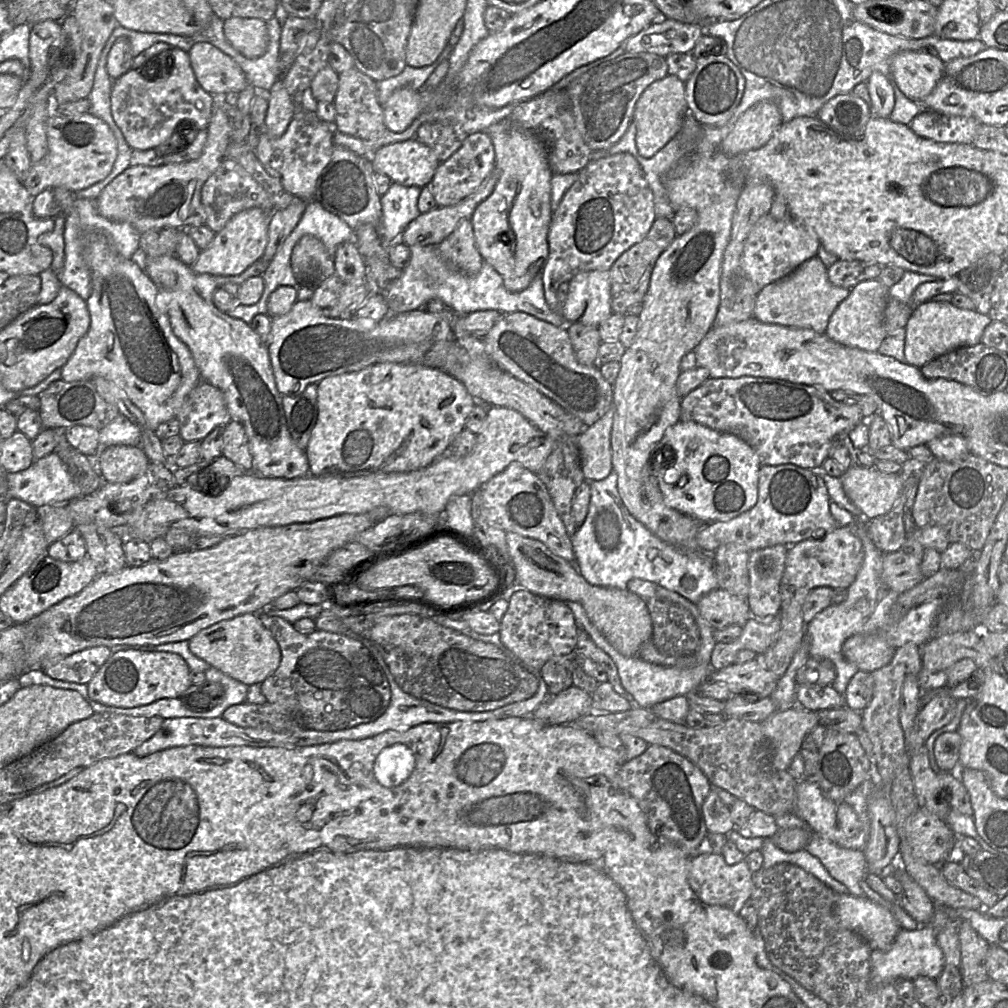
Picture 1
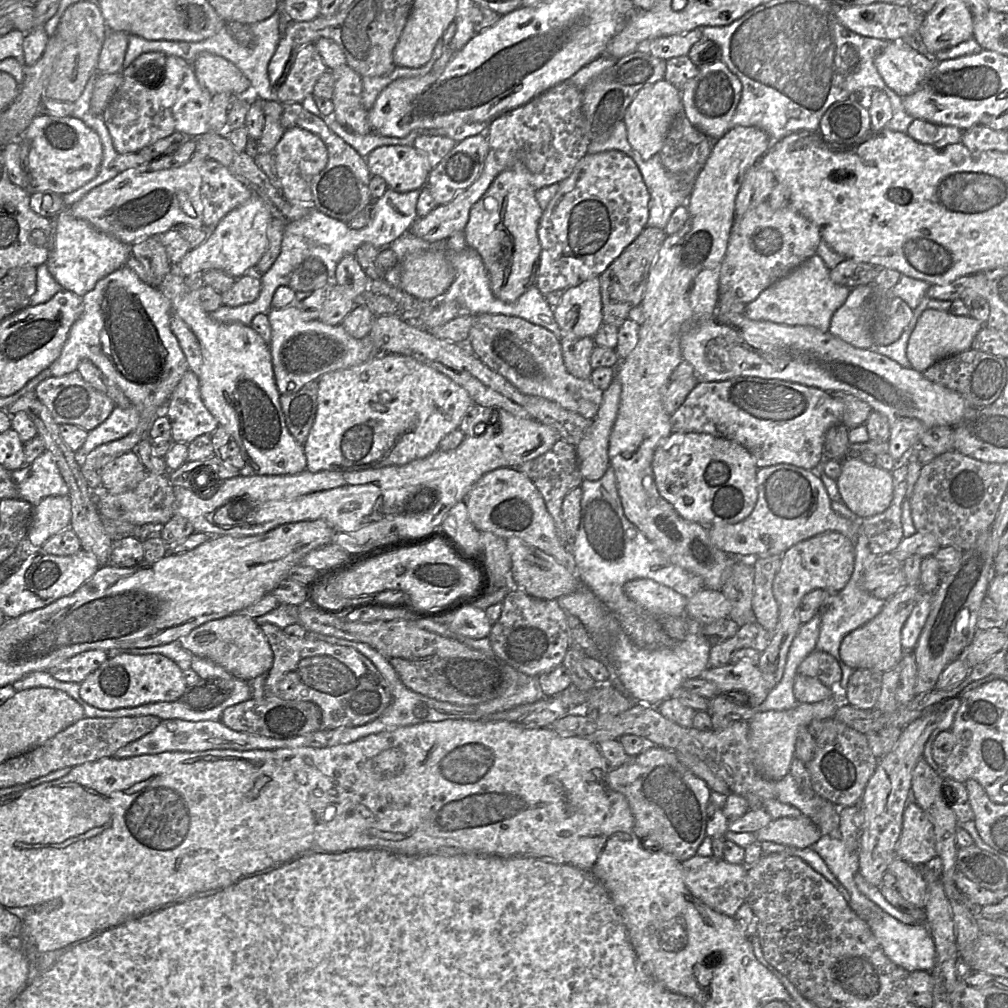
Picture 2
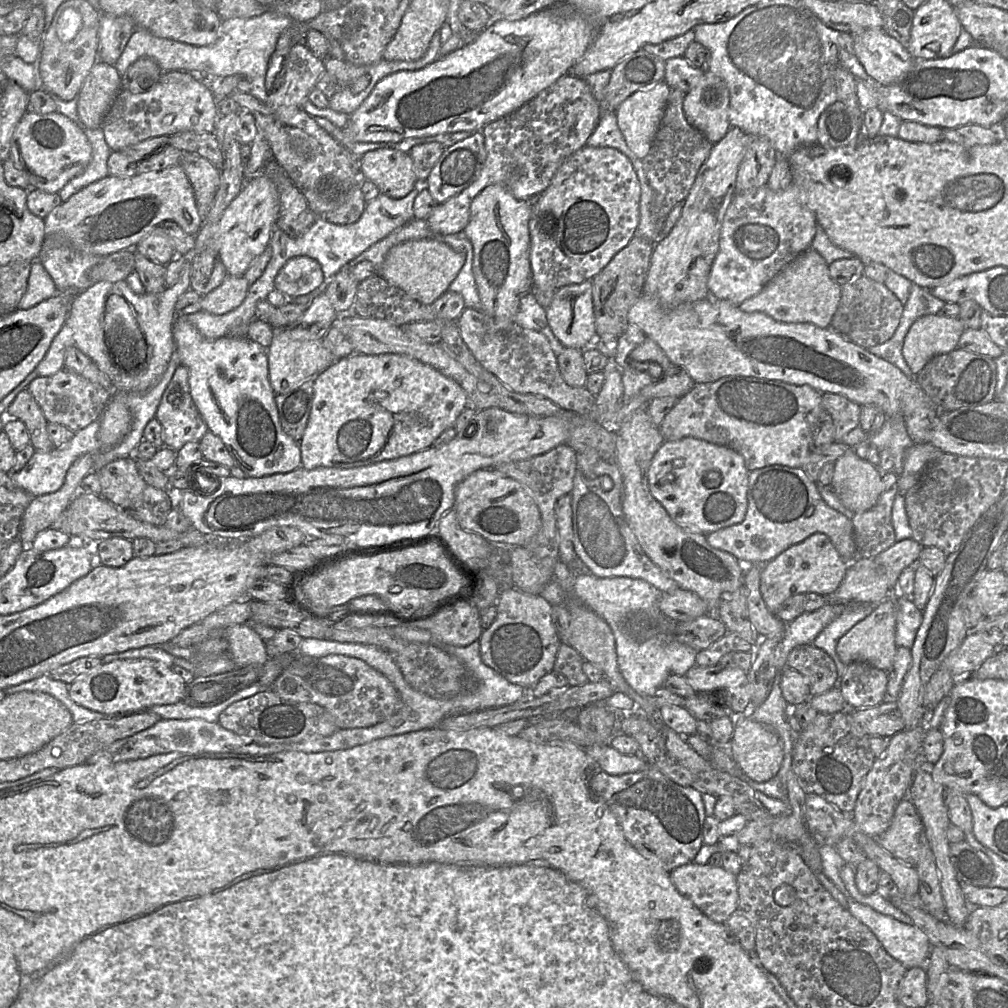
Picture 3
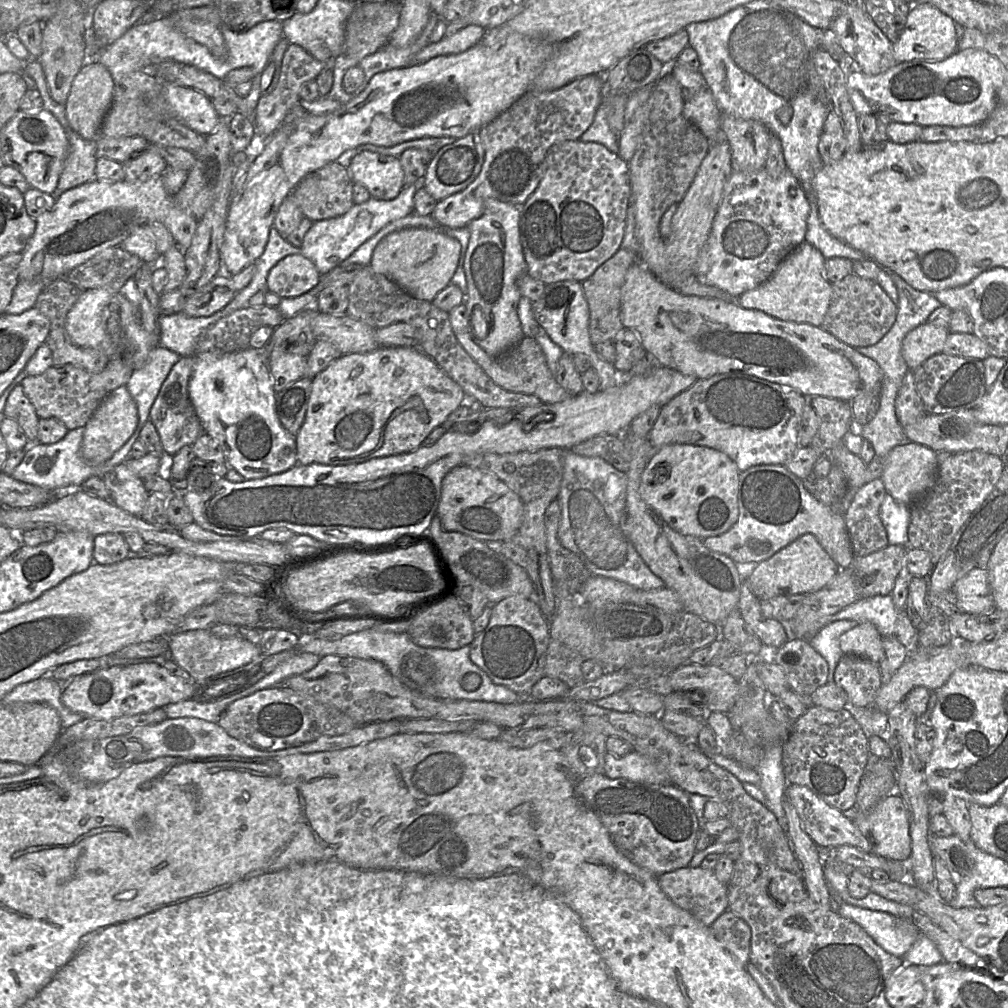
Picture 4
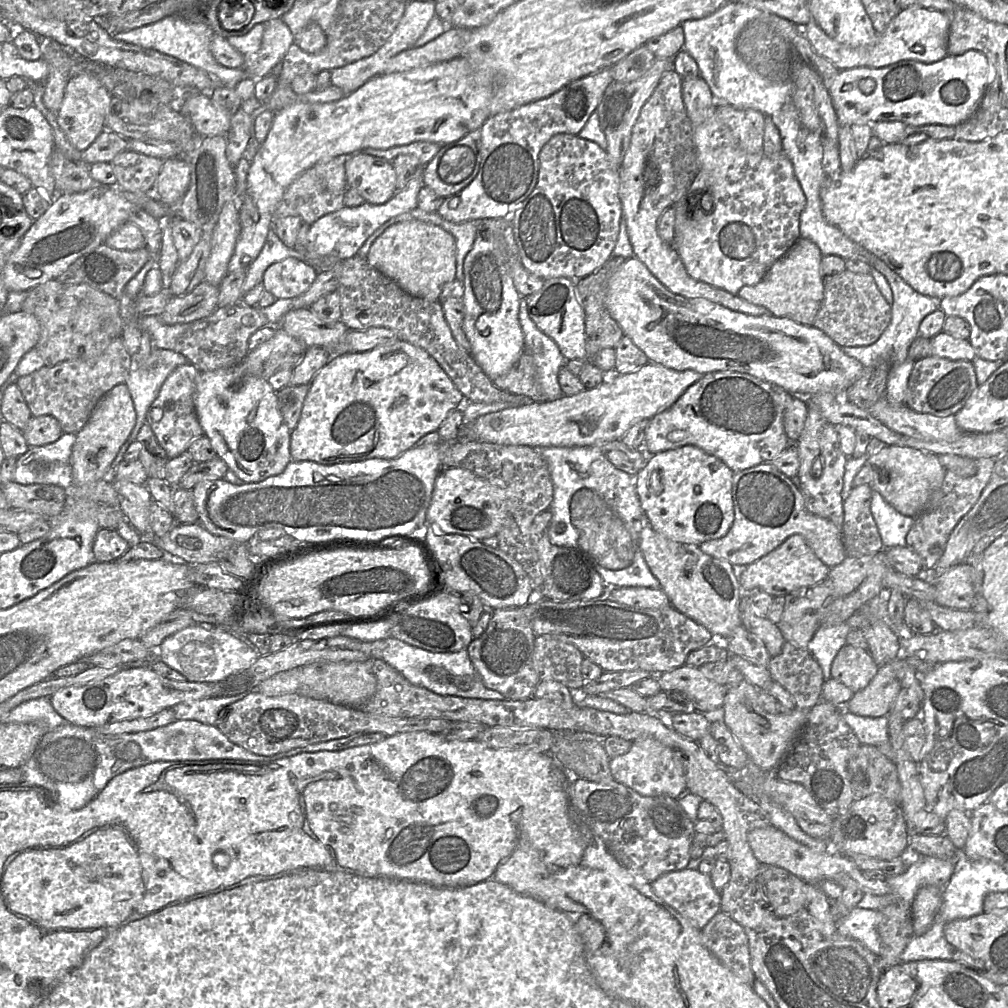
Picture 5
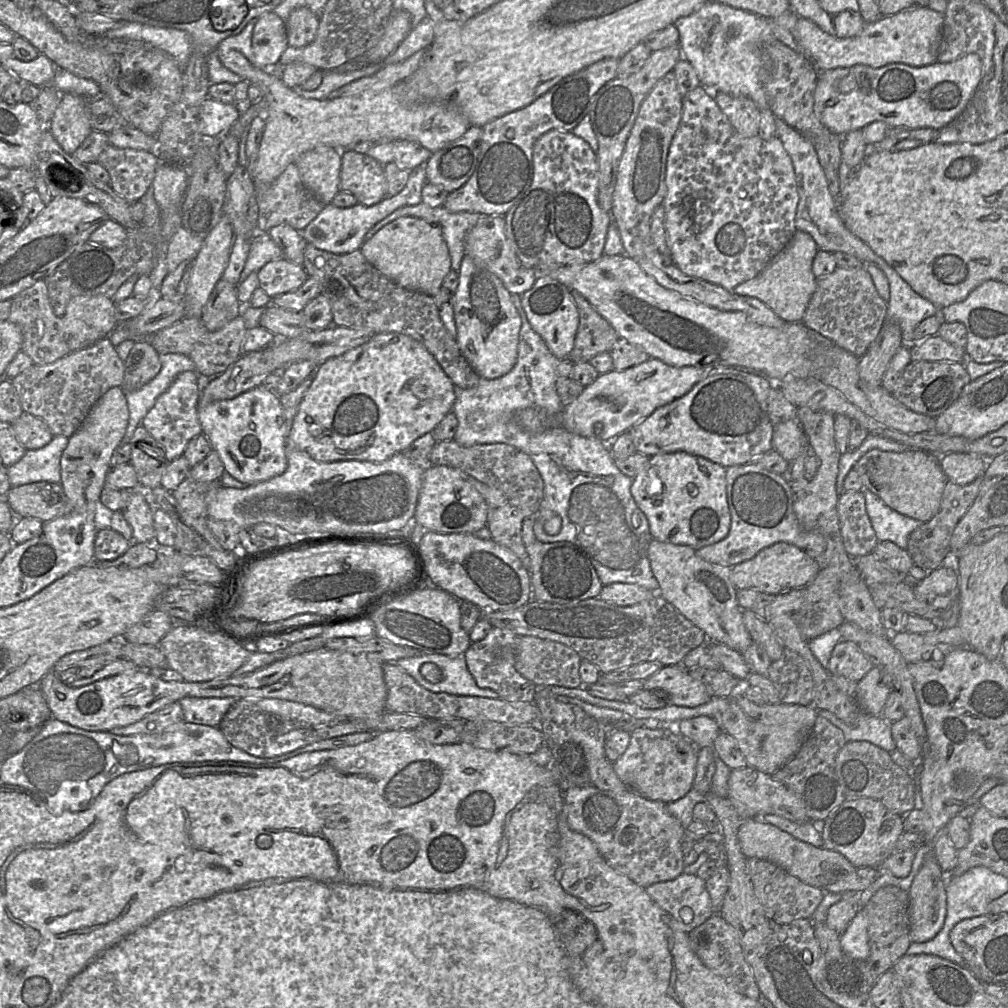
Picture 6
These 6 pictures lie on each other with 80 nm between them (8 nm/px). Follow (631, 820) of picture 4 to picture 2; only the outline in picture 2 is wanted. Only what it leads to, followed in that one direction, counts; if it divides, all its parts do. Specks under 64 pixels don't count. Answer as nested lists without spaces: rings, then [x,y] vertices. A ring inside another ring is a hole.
[[[648,745],[638,756],[611,769],[606,781],[627,799],[634,817],[634,832],[645,849],[664,851],[681,863],[695,856],[706,837],[706,808],[712,792],[681,764],[674,751]]]

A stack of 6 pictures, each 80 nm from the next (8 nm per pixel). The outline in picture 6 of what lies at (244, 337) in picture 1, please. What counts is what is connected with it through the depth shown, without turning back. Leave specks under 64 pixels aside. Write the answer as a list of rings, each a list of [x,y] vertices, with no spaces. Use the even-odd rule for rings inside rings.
[[[260,385],[232,399],[208,403],[199,401],[198,418],[203,434],[208,438],[212,448],[218,452],[225,471],[246,486],[279,476],[287,469],[286,445],[291,422],[286,420],[279,395],[275,391]]]

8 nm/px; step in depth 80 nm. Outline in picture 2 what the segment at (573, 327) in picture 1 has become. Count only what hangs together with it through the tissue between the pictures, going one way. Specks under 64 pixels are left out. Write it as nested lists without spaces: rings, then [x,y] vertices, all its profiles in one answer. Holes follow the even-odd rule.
[[[594,338],[561,339],[562,355],[567,371],[576,378],[590,379],[593,371],[590,357],[596,347]]]

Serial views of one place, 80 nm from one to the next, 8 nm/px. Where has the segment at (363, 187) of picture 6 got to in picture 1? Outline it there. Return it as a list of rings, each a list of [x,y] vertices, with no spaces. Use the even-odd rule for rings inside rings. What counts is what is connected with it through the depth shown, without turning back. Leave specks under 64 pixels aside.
[[[416,138],[382,146],[368,157],[375,172],[383,173],[390,178],[392,183],[406,187],[418,186],[423,188],[429,185],[440,164],[434,151]]]

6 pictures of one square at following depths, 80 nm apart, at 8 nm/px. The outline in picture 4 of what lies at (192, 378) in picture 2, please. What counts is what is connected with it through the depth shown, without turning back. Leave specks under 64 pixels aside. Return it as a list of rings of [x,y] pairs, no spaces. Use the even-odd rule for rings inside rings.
[[[184,356],[173,366],[154,401],[149,421],[155,426],[164,454],[175,455],[182,447],[191,445],[204,433],[203,427],[189,399],[188,384],[193,372],[193,357]]]

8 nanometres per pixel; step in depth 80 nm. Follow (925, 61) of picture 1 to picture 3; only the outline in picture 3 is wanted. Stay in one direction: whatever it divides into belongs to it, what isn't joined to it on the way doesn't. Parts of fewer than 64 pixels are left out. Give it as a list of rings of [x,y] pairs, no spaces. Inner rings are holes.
[[[867,29],[854,36],[854,52],[866,73],[883,85],[905,75],[915,62],[907,48],[883,30]]]

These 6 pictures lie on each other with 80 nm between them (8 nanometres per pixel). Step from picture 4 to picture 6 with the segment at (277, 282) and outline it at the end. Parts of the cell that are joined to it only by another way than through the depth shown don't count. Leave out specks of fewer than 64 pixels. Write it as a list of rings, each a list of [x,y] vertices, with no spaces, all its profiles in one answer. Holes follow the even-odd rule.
[[[284,258],[270,261],[258,271],[259,286],[271,298],[300,288],[308,277],[303,266]]]

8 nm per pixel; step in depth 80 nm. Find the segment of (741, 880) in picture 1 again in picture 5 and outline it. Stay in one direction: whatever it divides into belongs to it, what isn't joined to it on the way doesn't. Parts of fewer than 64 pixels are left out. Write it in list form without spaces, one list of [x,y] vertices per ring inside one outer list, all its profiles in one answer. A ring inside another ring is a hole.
[[[684,868],[665,873],[650,883],[653,892],[667,905],[685,917],[692,926],[701,930],[721,910],[721,894],[711,881],[710,875],[698,869]]]

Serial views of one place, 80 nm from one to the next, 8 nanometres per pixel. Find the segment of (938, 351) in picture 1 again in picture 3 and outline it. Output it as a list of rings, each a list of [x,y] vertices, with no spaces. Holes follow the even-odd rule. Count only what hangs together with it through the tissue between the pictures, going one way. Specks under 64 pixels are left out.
[[[930,314],[917,319],[910,327],[902,354],[913,375],[917,375],[935,356],[951,352],[966,330],[958,317]]]

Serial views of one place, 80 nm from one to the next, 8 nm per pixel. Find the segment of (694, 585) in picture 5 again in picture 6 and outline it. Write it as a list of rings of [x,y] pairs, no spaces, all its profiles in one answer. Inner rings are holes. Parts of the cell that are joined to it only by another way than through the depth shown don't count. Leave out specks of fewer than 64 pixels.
[[[652,539],[648,546],[651,569],[659,583],[659,593],[681,614],[702,629],[711,641],[743,653],[752,643],[745,627],[742,609],[736,598],[737,588],[730,579],[731,567],[703,560],[696,550]]]

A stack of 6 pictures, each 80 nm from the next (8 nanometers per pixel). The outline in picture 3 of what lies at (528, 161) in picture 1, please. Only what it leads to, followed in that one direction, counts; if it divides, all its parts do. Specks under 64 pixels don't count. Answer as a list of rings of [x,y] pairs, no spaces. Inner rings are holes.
[[[493,184],[473,199],[470,219],[463,231],[473,248],[472,271],[482,311],[498,331],[514,328],[520,300],[534,287],[530,264],[531,212],[531,201],[518,200],[503,186]]]

